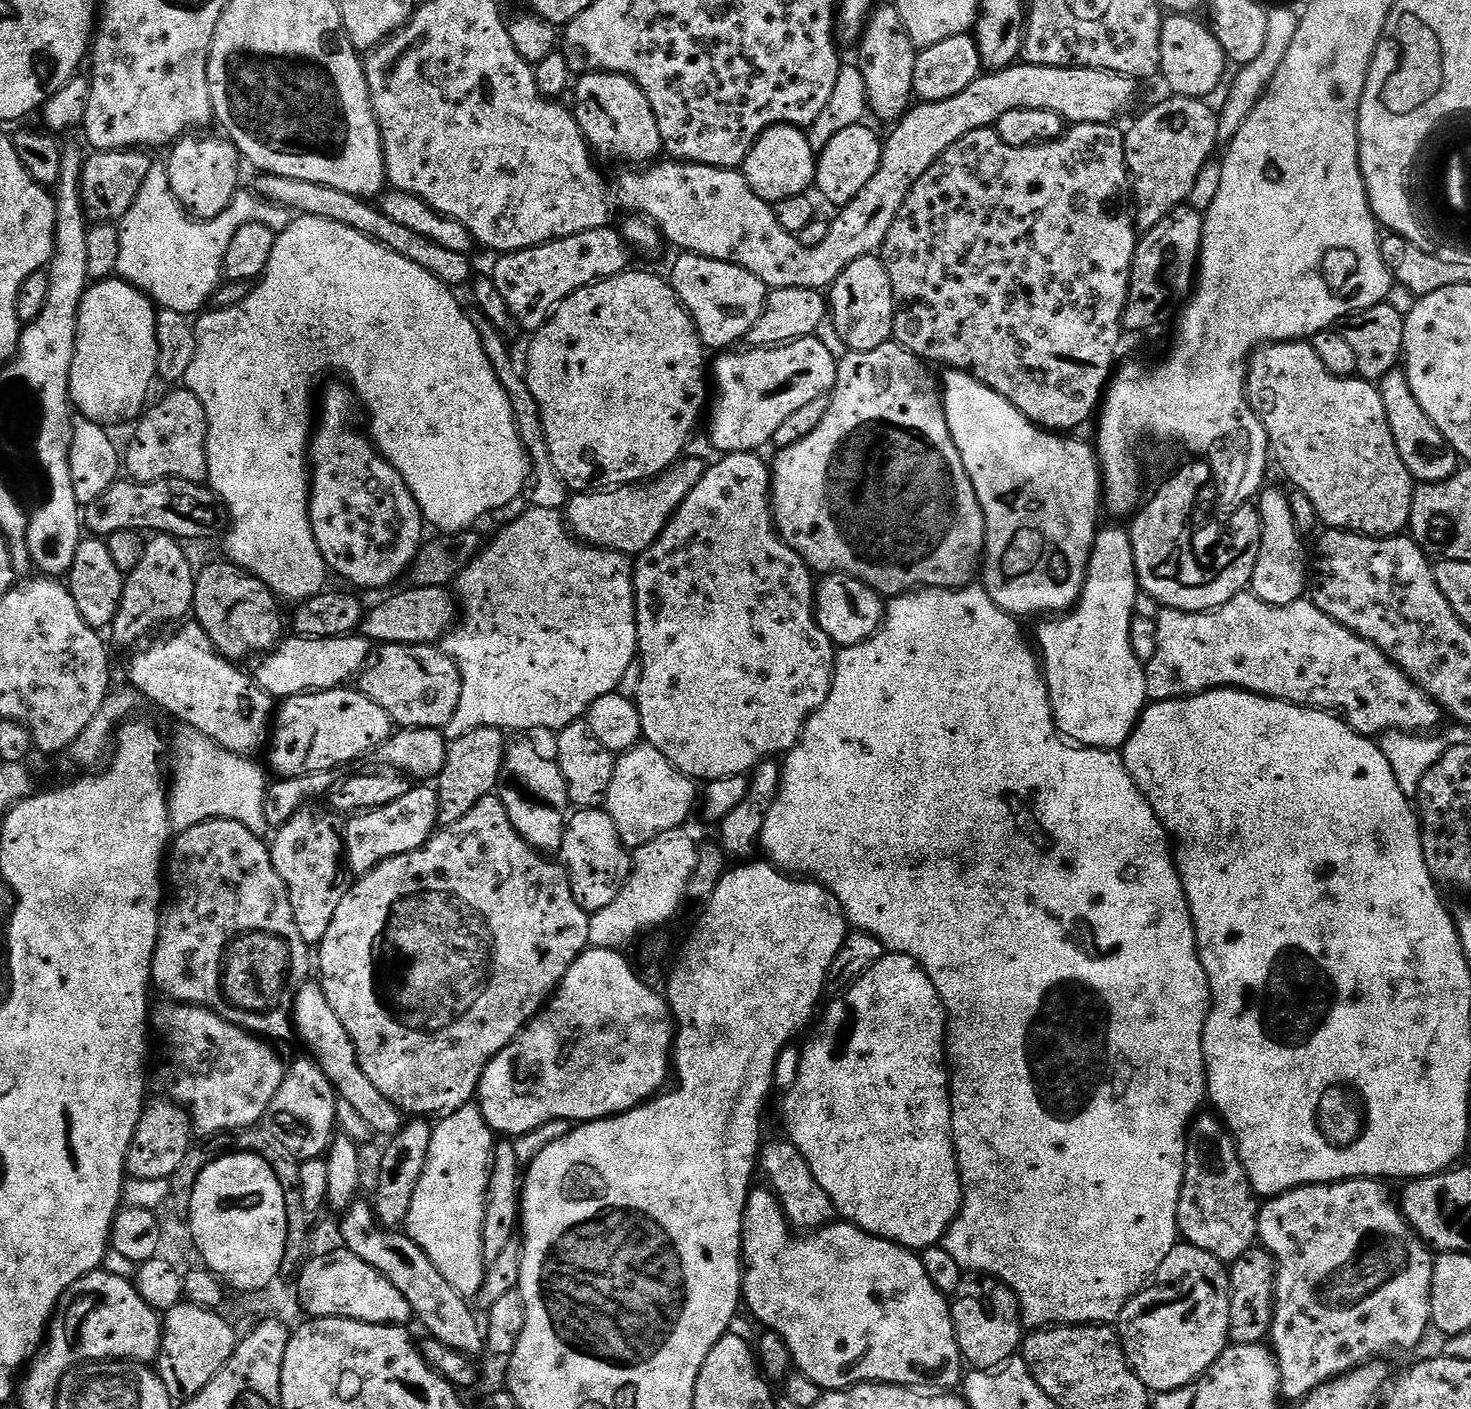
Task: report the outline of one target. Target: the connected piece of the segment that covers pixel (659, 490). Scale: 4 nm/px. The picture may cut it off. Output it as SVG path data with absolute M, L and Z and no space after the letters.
M681 459L672 465L667 473L651 486L621 486L602 492L578 492L566 505L566 523L577 541L594 548L606 548L610 552L622 552L629 558L635 558L645 552L662 534L662 530L671 520L672 515L682 506L694 486L704 476L705 461Z

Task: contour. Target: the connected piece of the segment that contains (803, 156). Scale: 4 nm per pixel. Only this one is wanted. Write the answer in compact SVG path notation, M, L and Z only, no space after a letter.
M774 124L756 139L756 145L749 150L748 157L743 162L742 171L748 180L748 186L758 194L758 198L775 202L791 196L802 196L816 183L817 157L812 151L807 135L801 129L793 128L791 124Z

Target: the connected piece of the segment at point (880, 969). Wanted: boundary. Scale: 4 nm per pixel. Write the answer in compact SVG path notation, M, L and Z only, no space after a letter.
M888 952L878 962L874 962L874 966L870 966L870 970L866 970L854 981L853 984L847 985L845 996L840 996L828 1009L819 1017L820 1025L816 1028L816 1033L808 1040L808 1045L803 1045L800 1054L800 1069L798 1070L798 1078L794 1082L794 1086L787 1089L783 1093L784 1096L784 1128L787 1139L792 1141L794 1146L798 1146L798 1150L802 1150L802 1158L806 1158L810 1170L814 1170L814 1178L818 1178L818 1186L822 1186L822 1190L826 1190L826 1194L830 1194L830 1202L834 1202L837 1213L847 1223L856 1225L863 1232L868 1232L871 1236L881 1236L884 1240L889 1240L895 1244L900 1244L904 1248L913 1250L923 1250L926 1248L937 1247L943 1241L944 1235L948 1233L948 1227L956 1220L956 1215L960 1213L960 1203L964 1197L964 1191L960 1185L960 1167L956 1161L956 1147L952 1141L952 1094L950 1091L950 1072L946 1067L946 1033L948 1031L948 1014L944 1011L944 1003L938 994L938 990L934 990L934 982L930 982L930 978L926 974L926 970L922 970L922 966L914 958L910 958L901 952Z

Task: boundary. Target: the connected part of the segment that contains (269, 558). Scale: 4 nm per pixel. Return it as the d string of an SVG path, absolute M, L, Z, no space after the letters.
M303 214L297 215L292 221L289 228L285 228L283 232L277 235L274 242L274 254L270 254L270 262L266 266L264 275L259 280L255 281L254 287L250 295L240 304L230 306L226 310L208 310L203 314L197 315L194 320L194 327L196 329L196 349L194 350L194 362L190 362L190 370L186 370L183 383L193 394L198 398L198 402L202 402L202 410L206 410L206 422L208 423L208 479L207 483L210 487L217 492L220 500L226 507L228 507L228 514L230 517L230 527L223 537L222 543L224 548L228 551L227 559L244 569L246 572L251 572L252 575L258 577L264 585L269 588L281 601L287 602L303 602L320 595L325 591L326 584L324 579L330 576L330 569L325 564L322 554L318 550L318 542L314 538L314 530L312 523L308 517L308 498L310 495L310 437L314 431L314 396L312 400L312 379L315 376L320 376L323 372L328 372L333 368L336 372L344 372L343 379L347 381L353 392L356 393L363 411L366 413L366 428L370 433L370 439L375 444L376 449L381 452L384 457L394 466L394 470L398 470L398 474L402 474L402 478L406 482L406 486L410 490L410 494L414 494L414 498L420 507L420 513L424 515L425 525L431 526L432 524L437 529L435 530L440 534L459 534L467 532L480 519L491 517L494 510L498 510L498 506L506 506L506 502L514 502L514 498L518 498L524 490L524 483L528 480L530 465L528 462L528 451L524 448L524 443L520 441L518 434L518 426L514 418L514 410L510 406L510 398L506 394L506 390L502 386L502 382L498 382L498 374L492 369L491 362L486 358L486 350L482 350L482 342L478 338L478 330L474 326L474 322L469 318L465 305L460 305L456 301L457 294L451 287L444 284L442 281L435 277L434 274L423 269L422 266L416 265L410 261L409 258L404 258L394 250L388 249L384 244L380 244L376 240L364 233L359 233L358 230L352 229L350 226L342 225L341 222L330 222L326 218L318 218L317 216L305 216Z

